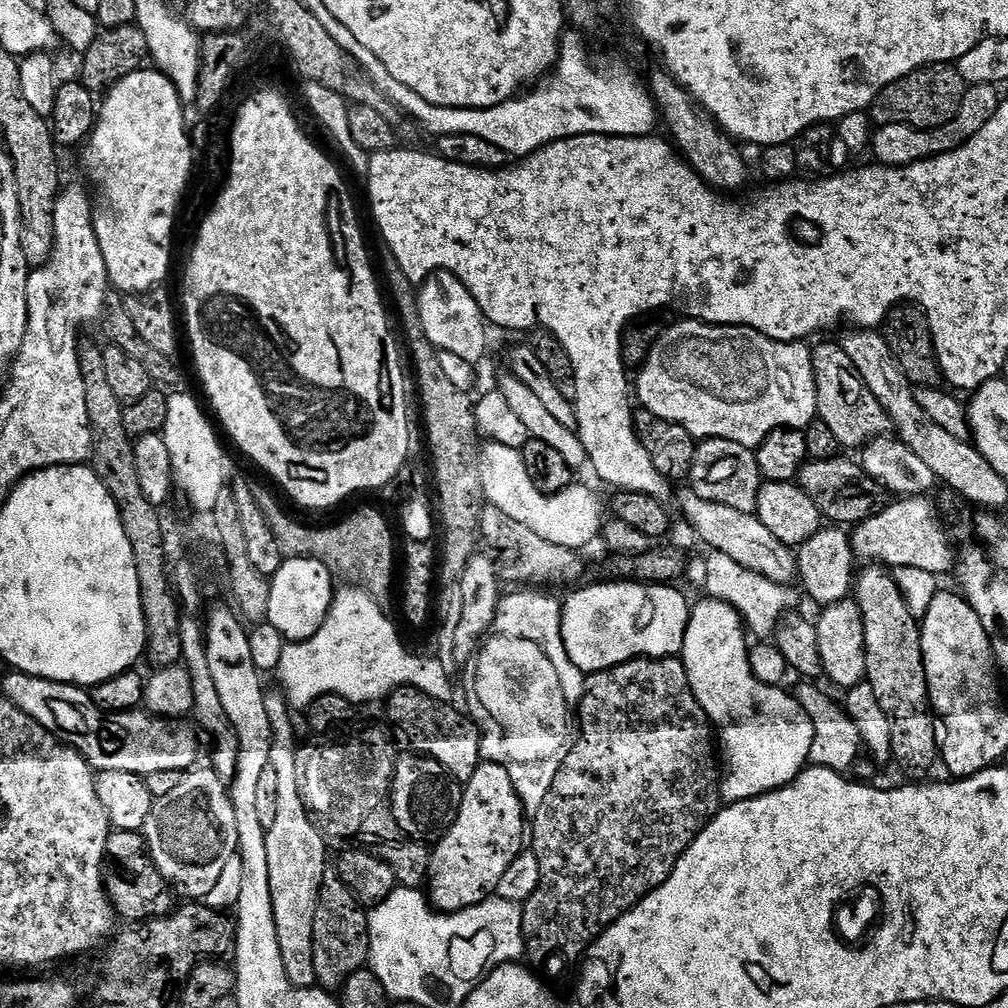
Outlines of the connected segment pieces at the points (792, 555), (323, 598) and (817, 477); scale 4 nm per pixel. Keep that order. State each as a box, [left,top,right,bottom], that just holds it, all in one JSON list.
[[680,490,797,585],[267,558,334,641],[798,454,886,526]]

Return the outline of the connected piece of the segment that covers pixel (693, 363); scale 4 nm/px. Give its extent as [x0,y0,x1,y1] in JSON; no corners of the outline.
[634,318,817,450]

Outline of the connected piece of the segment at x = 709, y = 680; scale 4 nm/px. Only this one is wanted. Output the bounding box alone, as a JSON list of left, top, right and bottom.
[682,598,814,805]

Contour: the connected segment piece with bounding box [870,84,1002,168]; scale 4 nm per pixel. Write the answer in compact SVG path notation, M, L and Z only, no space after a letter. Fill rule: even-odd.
M994 84L971 85L964 93L958 114L949 124L944 124L941 128L925 130L901 124L881 124L871 133L870 152L880 159L877 161L881 165L901 168L919 160L926 160L929 156L941 156L943 152L954 150L965 144L970 138L974 138L974 134L978 134L978 130L982 130L982 126L986 126L986 122L990 122L990 118L994 118L1002 99L1001 93L996 92L999 91L997 85Z

